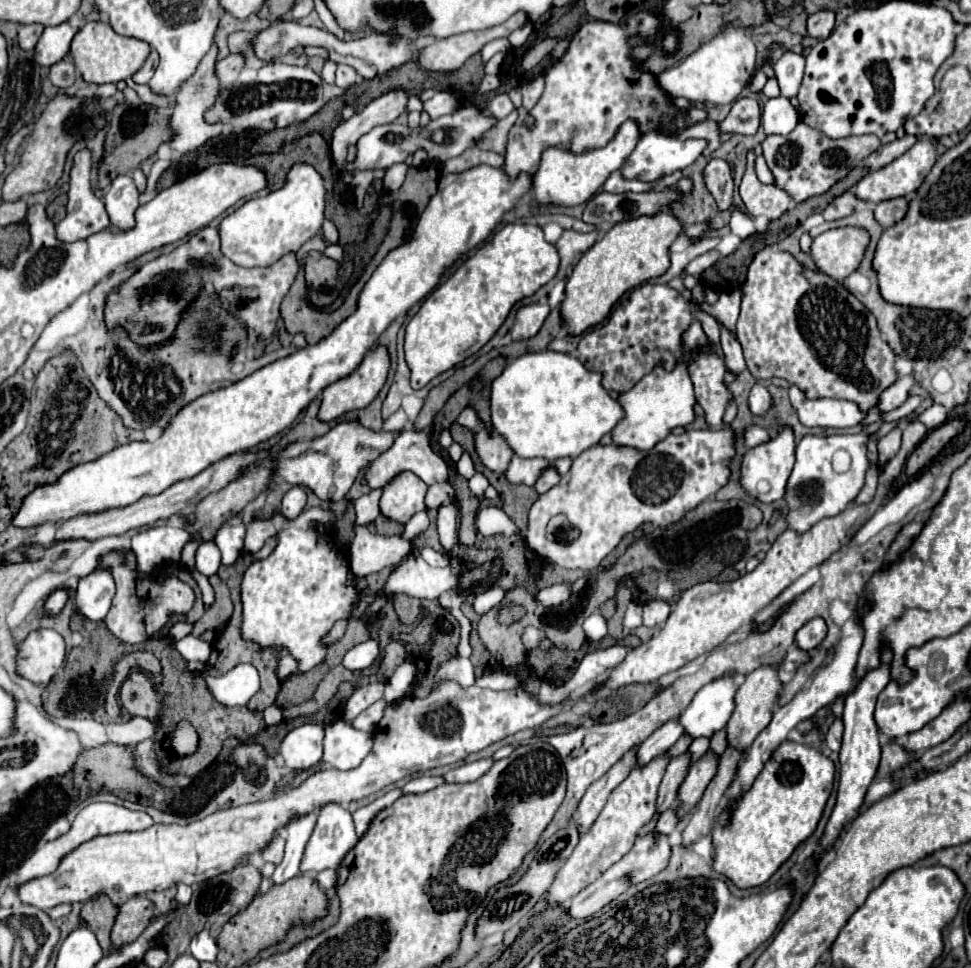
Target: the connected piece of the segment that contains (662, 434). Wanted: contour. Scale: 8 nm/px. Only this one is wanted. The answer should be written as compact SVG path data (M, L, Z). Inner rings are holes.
M692 322L682 336L682 358L676 362L676 366L672 370L666 370L664 364L660 362L648 376L644 376L636 386L632 386L628 392L618 394L618 404L624 408L624 418L614 426L612 434L612 442L616 446L630 446L636 448L640 452L652 450L660 440L664 440L674 428L678 426L688 426L694 422L696 412L696 394L694 394L694 384L688 376L688 364L692 364L692 360L698 354L698 348L706 348L708 346L708 336L702 330L700 322Z

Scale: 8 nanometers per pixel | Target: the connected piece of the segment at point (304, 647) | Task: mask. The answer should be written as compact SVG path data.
M322 508L304 510L296 520L286 520L276 514L270 520L252 520L246 526L246 552L258 552L268 536L278 536L276 550L262 562L254 562L242 582L242 636L258 642L262 648L286 648L298 662L298 672L312 670L326 656L320 644L322 636L332 628L338 618L346 618L356 602L354 576L348 570L344 552L332 546L332 538L312 530L312 522L330 526L330 512Z

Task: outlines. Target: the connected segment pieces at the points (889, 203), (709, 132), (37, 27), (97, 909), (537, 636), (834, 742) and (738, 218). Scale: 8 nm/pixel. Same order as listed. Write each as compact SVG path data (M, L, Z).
M894 198L894 200L884 200L880 204L876 204L874 208L874 218L878 220L878 224L882 228L888 228L892 224L896 224L908 208L908 200L906 198Z
M704 120L704 122L696 122L686 126L684 130L676 132L676 136L680 140L690 140L690 138L704 138L710 142L710 152L706 152L706 156L710 156L714 150L720 148L720 132L718 132L718 124Z
M24 24L24 26L20 26L20 30L18 30L20 48L22 50L32 50L36 46L42 30L44 30L42 24Z
M100 894L98 898L88 900L80 912L80 920L84 920L86 928L90 928L96 934L104 952L108 952L110 948L110 930L116 914L118 914L118 908L112 906L106 894Z
M526 628L524 634L522 634L522 642L524 642L524 646L526 646L528 652L530 652L532 648L536 648L542 638L544 638L544 632L542 632L542 630L536 630L536 628Z
M834 720L834 724L830 726L828 734L826 734L826 744L832 752L838 752L840 750L840 744L842 744L842 734L844 734L844 726L842 726L842 720Z
M734 210L732 218L730 218L730 230L738 232L738 234L742 234L742 238L746 238L746 236L756 232L756 226L754 226L754 222L748 214L744 214L740 210Z

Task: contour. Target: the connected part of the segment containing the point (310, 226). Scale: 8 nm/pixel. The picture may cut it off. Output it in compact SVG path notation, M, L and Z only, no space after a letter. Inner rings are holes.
M296 164L288 172L286 184L280 190L274 190L274 192L270 192L266 196L252 198L252 200L244 202L238 210L228 214L220 222L220 228L218 228L220 240L222 240L220 250L224 252L224 256L228 256L228 260L232 260L238 266L266 268L266 266L272 266L276 260L280 260L284 254L298 252L298 248L306 240L314 238L320 232L322 222L324 222L324 184L322 184L322 178L310 164Z

